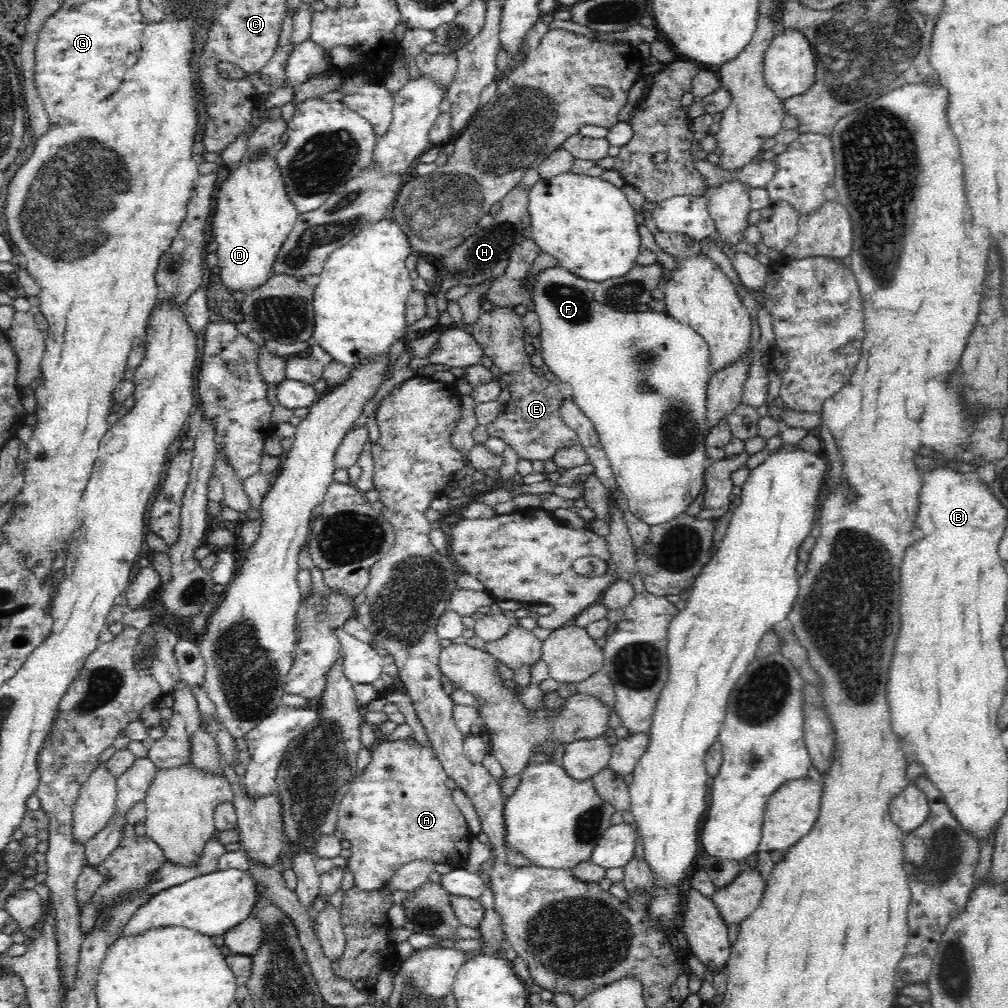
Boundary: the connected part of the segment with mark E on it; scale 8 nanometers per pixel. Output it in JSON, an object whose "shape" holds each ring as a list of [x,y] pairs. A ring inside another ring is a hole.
{"shape":[[[494,307],[491,311],[483,311],[480,318],[466,329],[477,340],[477,343],[482,347],[486,357],[491,358],[493,369],[498,372],[498,376],[507,384],[507,390],[511,394],[510,400],[503,405],[491,423],[486,425],[486,434],[488,436],[496,436],[500,440],[504,440],[510,448],[514,448],[514,452],[520,458],[526,460],[550,460],[558,450],[574,446],[579,442],[576,431],[572,430],[564,422],[562,415],[562,406],[564,396],[560,388],[556,385],[557,381],[547,380],[543,374],[539,374],[536,366],[530,361],[530,356],[524,351],[524,327],[523,316],[518,315],[514,311],[514,307]]]}

